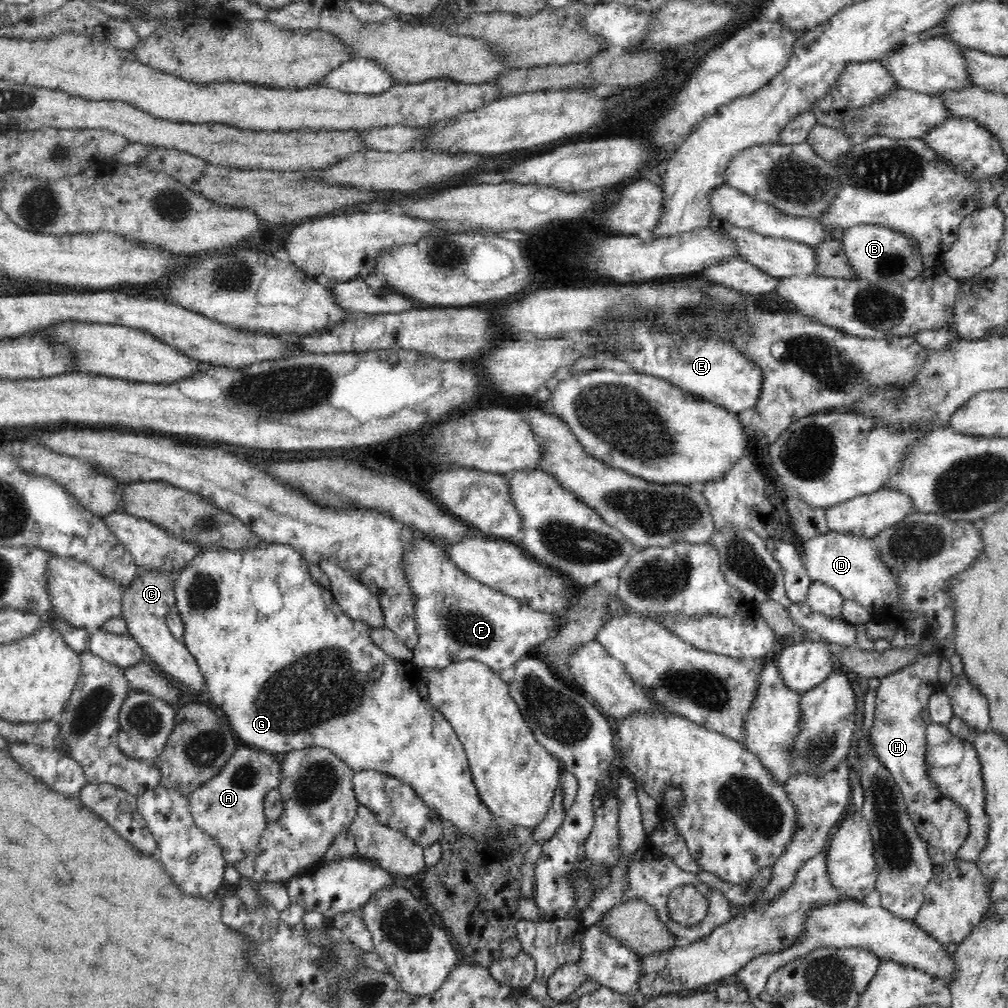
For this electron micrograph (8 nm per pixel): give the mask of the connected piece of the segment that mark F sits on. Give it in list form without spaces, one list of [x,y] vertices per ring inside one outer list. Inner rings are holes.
[[[415,533],[414,537],[410,538],[410,542],[407,542],[402,547],[400,568],[402,570],[403,578],[406,579],[406,584],[409,586],[411,597],[413,598],[414,620],[417,624],[417,631],[419,634],[418,642],[412,649],[413,658],[412,664],[416,665],[420,670],[427,667],[430,669],[446,668],[448,665],[454,664],[454,662],[462,662],[468,659],[478,659],[485,662],[488,666],[492,667],[495,671],[500,672],[504,668],[512,667],[514,662],[518,660],[522,655],[537,648],[542,642],[548,638],[552,638],[554,635],[552,615],[530,608],[524,602],[521,602],[517,598],[508,596],[499,590],[494,590],[489,586],[483,585],[480,582],[472,580],[472,578],[466,577],[466,574],[462,573],[453,562],[448,560],[446,553],[441,549],[441,545],[434,544],[430,538]]]

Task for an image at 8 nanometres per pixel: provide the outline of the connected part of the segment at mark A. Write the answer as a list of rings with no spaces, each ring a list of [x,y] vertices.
[[[245,744],[233,752],[222,774],[189,796],[196,823],[222,847],[229,869],[248,857],[260,843],[269,824],[264,804],[268,792],[282,787],[283,773],[282,762],[275,754]]]

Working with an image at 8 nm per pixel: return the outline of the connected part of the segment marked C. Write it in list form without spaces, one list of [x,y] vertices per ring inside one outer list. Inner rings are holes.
[[[139,567],[136,578],[122,593],[119,615],[126,623],[127,632],[148,651],[151,660],[157,664],[157,667],[160,666],[168,676],[178,680],[192,695],[200,695],[205,685],[203,672],[186,643],[174,637],[166,622],[170,611],[177,606],[176,583],[176,575],[169,567]]]

